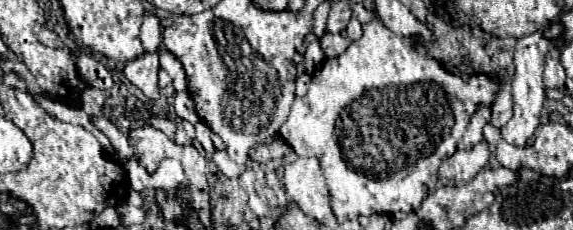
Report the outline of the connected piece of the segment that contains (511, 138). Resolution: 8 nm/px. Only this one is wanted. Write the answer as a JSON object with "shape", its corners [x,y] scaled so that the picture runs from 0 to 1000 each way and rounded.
{"shape":[[[948,135],[927,143],[913,170],[902,170],[899,196],[899,230],[895,230],[895,265],[899,265],[899,326],[895,326],[895,361],[892,361],[892,404],[899,430],[899,474],[895,474],[895,517],[874,552],[874,596],[902,639],[913,639],[916,622],[923,622],[923,604],[930,596],[930,570],[941,543],[941,500],[948,474],[948,439],[951,439],[951,370],[948,370],[948,291],[951,291],[951,248],[958,230],[958,213],[965,196],[972,196],[972,178],[951,170],[944,152]]]}

